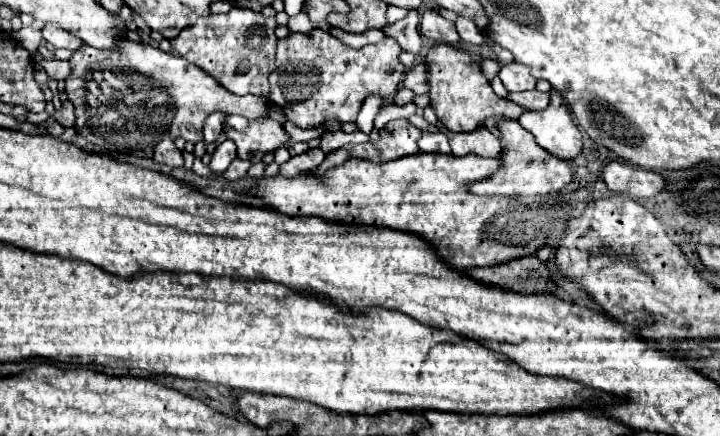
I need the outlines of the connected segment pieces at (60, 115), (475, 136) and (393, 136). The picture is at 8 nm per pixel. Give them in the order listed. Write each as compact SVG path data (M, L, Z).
M69 100L63 102L61 110L57 110L53 116L55 116L55 120L57 120L61 126L65 126L65 128L73 128L73 126L75 126L75 108L73 108L73 104L71 104Z
M437 124L437 128L449 136L449 144L451 144L453 156L477 154L477 156L497 158L499 152L501 152L499 140L487 128L479 128L479 130L467 132L467 134L453 134L443 124Z
M406 119L392 120L379 130L379 140L375 144L367 142L361 146L361 154L373 162L387 162L414 155L419 152L417 142L421 135L422 131Z

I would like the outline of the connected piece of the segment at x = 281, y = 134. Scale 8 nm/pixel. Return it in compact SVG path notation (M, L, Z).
M233 114L225 118L223 132L227 134L229 140L237 144L237 156L241 160L251 162L259 162L265 152L277 150L289 138L277 120L271 118L247 120L243 116Z

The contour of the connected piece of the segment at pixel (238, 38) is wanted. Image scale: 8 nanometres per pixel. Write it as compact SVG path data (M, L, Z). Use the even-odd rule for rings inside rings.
M231 8L227 14L209 14L197 20L197 24L183 28L179 36L171 40L173 54L203 68L223 88L237 96L269 96L269 74L275 70L275 18L265 18L249 8Z

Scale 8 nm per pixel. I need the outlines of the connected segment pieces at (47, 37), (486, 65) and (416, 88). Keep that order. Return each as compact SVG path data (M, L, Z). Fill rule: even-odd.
M45 26L41 30L41 36L47 44L51 44L53 48L67 48L67 50L77 50L81 46L81 40L77 36L71 36L67 30L61 30L57 26Z
M481 58L481 68L483 68L483 74L487 76L487 80L491 82L495 74L499 74L501 70L501 64L495 62L495 60L489 60L489 58Z
M421 62L421 64L415 64L407 70L405 78L403 78L403 86L413 90L415 94L425 94L431 86L429 86L429 80L427 80L427 64Z

